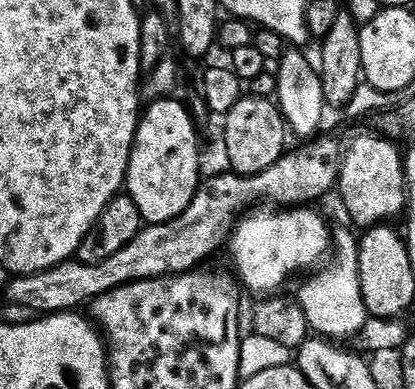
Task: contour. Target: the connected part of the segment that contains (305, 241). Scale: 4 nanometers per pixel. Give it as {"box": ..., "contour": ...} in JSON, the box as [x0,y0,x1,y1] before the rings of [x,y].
{"box":[228,207,332,295],"contour":[[[258,207],[247,212],[234,226],[228,237],[230,257],[234,260],[233,268],[241,284],[247,290],[262,293],[258,295],[277,294],[281,290],[278,288],[293,273],[323,264],[322,256],[332,249],[332,229],[330,231],[325,219],[314,209],[317,208]]]}

